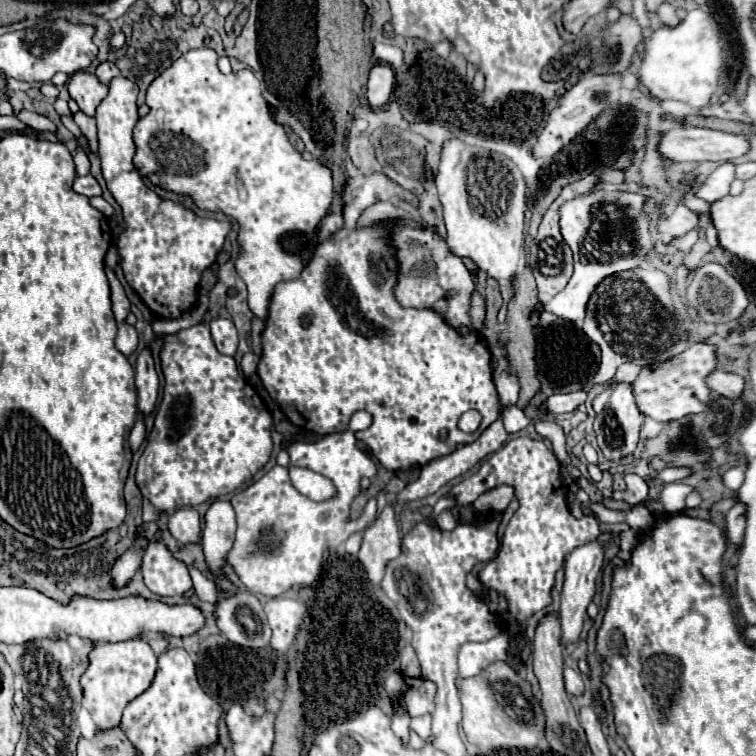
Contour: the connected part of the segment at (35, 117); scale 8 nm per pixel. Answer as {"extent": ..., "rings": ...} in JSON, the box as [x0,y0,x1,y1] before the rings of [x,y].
{"extent":[16,110,56,132],"rings":[[[22,110],[22,112],[18,112],[16,116],[18,116],[22,122],[26,122],[32,130],[36,130],[36,132],[54,132],[54,130],[56,130],[56,126],[54,126],[48,118],[40,116],[40,114],[34,114],[34,112],[28,112],[28,110]]]}

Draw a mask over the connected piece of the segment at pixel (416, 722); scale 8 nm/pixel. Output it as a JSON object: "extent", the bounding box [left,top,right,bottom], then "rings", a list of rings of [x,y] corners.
{"extent":[410,716,430,740],"rings":[[[418,716],[418,718],[414,718],[412,722],[410,722],[410,728],[422,738],[422,740],[426,740],[428,736],[430,736],[430,716]]]}

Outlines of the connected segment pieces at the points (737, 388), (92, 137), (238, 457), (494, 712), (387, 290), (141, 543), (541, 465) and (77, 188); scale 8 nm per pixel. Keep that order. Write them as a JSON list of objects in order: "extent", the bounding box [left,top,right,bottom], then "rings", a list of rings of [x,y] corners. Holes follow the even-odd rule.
[{"extent":[704,370,744,398],"rings":[[[714,370],[706,376],[704,380],[708,384],[708,388],[720,396],[726,398],[738,398],[742,396],[742,388],[744,388],[744,380],[736,374],[728,374],[724,370]]]},{"extent":[74,112,98,152],"rings":[[[78,112],[78,114],[74,114],[74,122],[78,124],[78,128],[82,130],[82,136],[86,138],[86,146],[88,146],[88,150],[92,150],[92,152],[96,152],[96,148],[98,148],[98,140],[96,140],[96,120],[94,118],[90,118],[90,116],[86,116],[84,112]]]},{"extent":[136,326,273,510],"rings":[[[192,326],[176,334],[164,336],[164,344],[160,350],[160,366],[166,382],[154,428],[148,438],[150,442],[140,456],[136,470],[136,484],[140,492],[152,504],[168,504],[166,508],[172,510],[178,504],[202,504],[234,492],[258,470],[262,470],[270,460],[273,428],[270,411],[264,408],[256,390],[240,374],[234,358],[224,356],[216,350],[208,326]]]},{"extent":[458,662,544,748],"rings":[[[494,662],[478,676],[458,678],[462,702],[462,730],[468,742],[484,748],[534,748],[544,736],[544,714],[532,698],[530,684],[506,662]]]},{"extent":[258,174,502,472],"rings":[[[348,174],[342,190],[344,226],[316,246],[316,252],[300,278],[280,282],[272,292],[266,328],[260,338],[262,368],[258,366],[258,374],[264,388],[280,404],[290,422],[310,432],[344,432],[348,430],[348,422],[354,412],[370,412],[374,416],[372,426],[364,432],[356,432],[356,438],[372,450],[386,470],[396,472],[412,466],[424,466],[430,460],[454,452],[462,444],[472,444],[498,418],[502,404],[492,382],[490,350],[476,330],[460,334],[456,328],[448,326],[436,310],[402,308],[398,304],[394,296],[398,260],[396,250],[390,246],[392,226],[380,222],[368,228],[358,228],[358,218],[368,206],[392,198],[408,204],[412,208],[412,216],[422,220],[418,214],[420,200],[416,194],[404,190],[386,174]],[[472,408],[482,414],[482,424],[474,434],[464,434],[456,424],[460,416]],[[442,428],[448,430],[446,442],[438,440],[438,432]]]},{"extent":[110,528,148,588],"rings":[[[138,528],[134,546],[128,548],[122,556],[118,556],[116,562],[114,562],[114,566],[112,566],[112,570],[110,570],[112,588],[124,588],[124,586],[130,584],[130,580],[136,574],[136,570],[140,570],[142,552],[146,550],[146,544],[148,544],[148,540],[142,536],[142,530]]]},{"extent":[450,438,600,622],"rings":[[[514,438],[494,452],[476,474],[450,490],[458,498],[458,504],[472,504],[482,492],[494,486],[514,486],[520,508],[504,530],[502,546],[496,558],[482,568],[480,582],[488,588],[494,588],[508,600],[510,614],[518,622],[526,622],[534,612],[550,606],[554,574],[558,568],[562,568],[566,554],[570,554],[576,546],[586,544],[588,540],[596,540],[600,534],[598,520],[594,516],[586,514],[576,520],[570,514],[566,506],[566,486],[560,482],[560,464],[542,440]]]},{"extent":[74,176,102,196],"rings":[[[84,176],[84,178],[76,178],[74,180],[74,192],[78,192],[78,194],[82,194],[82,196],[102,196],[102,190],[100,190],[100,186],[98,186],[98,182],[94,180],[94,176]]]}]

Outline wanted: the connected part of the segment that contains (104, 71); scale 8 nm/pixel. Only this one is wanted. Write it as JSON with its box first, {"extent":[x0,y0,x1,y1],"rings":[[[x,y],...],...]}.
{"extent":[96,62,120,86],"rings":[[[102,62],[102,64],[98,66],[98,70],[96,70],[96,76],[98,76],[98,80],[100,80],[102,84],[108,86],[112,78],[120,76],[120,70],[118,70],[112,62]]]}

